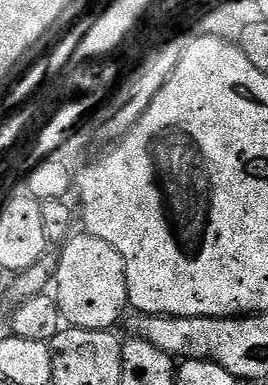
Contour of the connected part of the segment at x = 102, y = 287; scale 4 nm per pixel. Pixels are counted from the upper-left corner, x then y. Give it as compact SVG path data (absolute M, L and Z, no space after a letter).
M78 231L61 246L58 253L58 271L54 275L53 288L58 288L56 300L62 312L63 322L75 329L113 330L127 308L126 268L124 259L116 247L96 239L91 233Z

